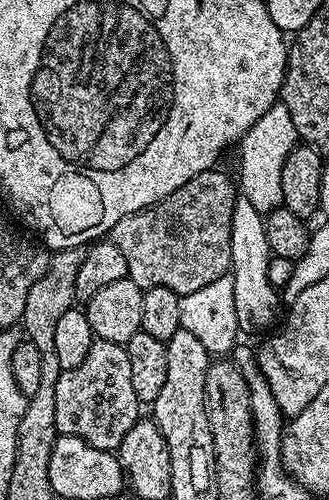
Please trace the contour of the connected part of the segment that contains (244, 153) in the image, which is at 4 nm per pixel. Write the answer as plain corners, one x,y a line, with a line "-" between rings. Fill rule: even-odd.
280,103
268,107
240,142
238,153
238,171
242,175
240,193
256,207
258,214
265,215
282,205
282,192
280,191
280,171
284,171
284,159
299,144
300,138
296,127
292,123
292,115
288,115
288,107

